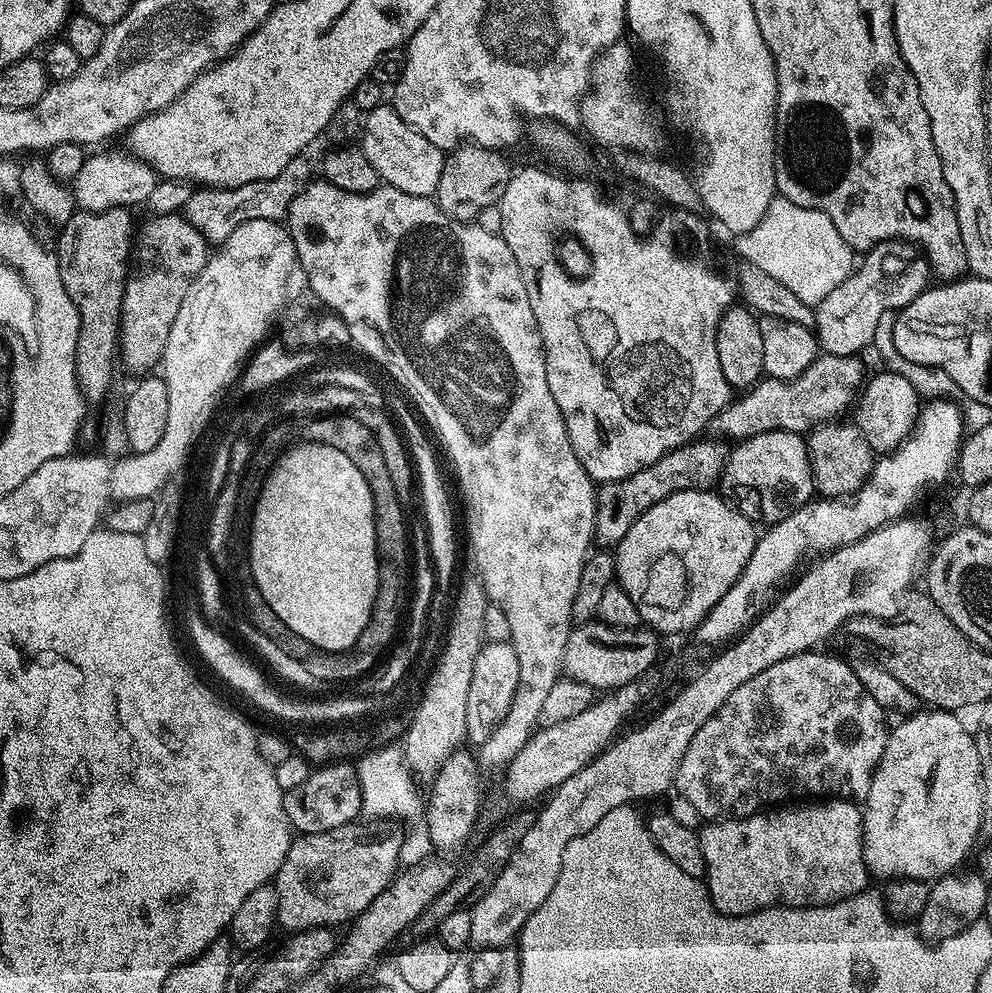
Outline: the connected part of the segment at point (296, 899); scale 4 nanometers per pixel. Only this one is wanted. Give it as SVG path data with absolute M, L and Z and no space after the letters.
M348 823L322 834L300 834L293 839L274 881L278 894L276 923L285 933L308 932L312 928L335 929L336 924L355 921L392 883L400 860L397 825L360 823Z

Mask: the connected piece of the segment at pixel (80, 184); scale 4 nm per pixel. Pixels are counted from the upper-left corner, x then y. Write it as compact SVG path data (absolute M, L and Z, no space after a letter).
M96 150L93 154L85 155L82 166L76 171L76 177L70 181L70 189L75 200L75 207L86 212L101 212L110 208L121 208L123 206L133 206L132 204L143 205L150 198L150 194L154 191L158 179L156 169L149 166L145 160L139 156L133 156L131 151L124 152L100 152L104 150Z

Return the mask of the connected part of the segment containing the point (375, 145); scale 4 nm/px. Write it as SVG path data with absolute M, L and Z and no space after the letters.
M391 103L379 104L363 117L363 131L358 146L366 154L366 162L374 166L381 181L389 188L397 188L406 194L435 197L438 178L442 178L445 149L434 146L430 138L422 138L414 126L406 126L392 109Z

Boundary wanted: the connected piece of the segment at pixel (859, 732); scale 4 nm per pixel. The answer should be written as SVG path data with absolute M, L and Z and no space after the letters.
M813 650L811 652L803 652L797 656L786 658L782 662L774 662L774 666L770 666L766 670L762 670L762 674L754 674L754 678L750 678L750 682L746 682L743 686L738 686L738 690L734 690L730 694L730 698L726 698L726 702L720 707L713 716L708 719L706 726L702 726L702 730L698 730L698 734L694 734L694 738L690 742L690 746L686 746L686 754L682 754L682 762L676 771L676 782L674 785L675 791L680 791L684 795L684 800L697 812L700 816L708 816L704 818L724 818L732 817L739 818L741 816L752 816L755 812L761 811L765 806L776 806L781 802L788 802L791 796L800 796L796 798L835 798L837 800L850 800L853 802L863 802L870 794L870 782L873 774L876 773L878 762L882 758L882 754L886 750L886 742L888 741L888 733L890 731L890 724L884 721L886 716L885 709L878 706L878 702L874 702L874 698L870 698L870 694L866 694L866 690L862 686L862 682L858 682L858 678L854 674L851 663L847 659L839 660L836 656L827 656L824 650Z

